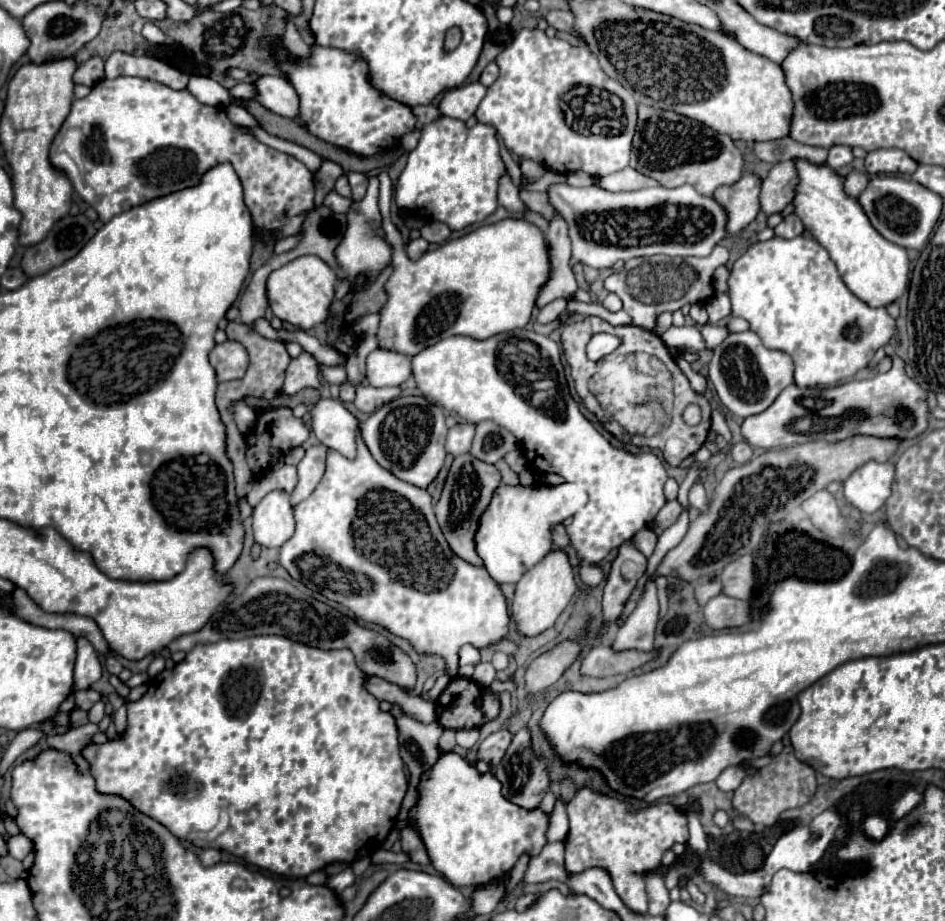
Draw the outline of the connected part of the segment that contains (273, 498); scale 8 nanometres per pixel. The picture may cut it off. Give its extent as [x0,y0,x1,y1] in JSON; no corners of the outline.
[252,490,294,548]

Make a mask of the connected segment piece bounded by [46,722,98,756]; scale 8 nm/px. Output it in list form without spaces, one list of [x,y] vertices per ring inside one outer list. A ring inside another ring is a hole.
[[[88,722],[80,728],[68,728],[64,734],[52,734],[52,736],[46,738],[46,742],[48,742],[50,748],[80,756],[80,750],[90,742],[90,736],[94,732],[98,732],[98,724]]]

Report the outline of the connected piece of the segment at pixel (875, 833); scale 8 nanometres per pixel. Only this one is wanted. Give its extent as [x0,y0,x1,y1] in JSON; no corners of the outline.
[862,814,888,840]

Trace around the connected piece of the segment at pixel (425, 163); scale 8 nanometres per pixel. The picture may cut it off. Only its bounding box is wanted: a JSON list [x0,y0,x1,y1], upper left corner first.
[396,116,506,230]

